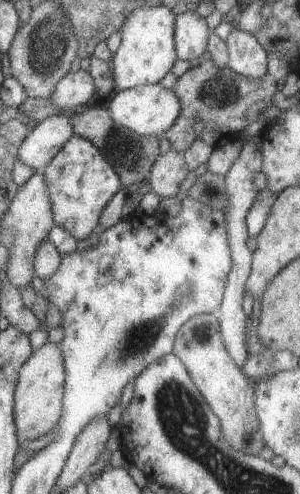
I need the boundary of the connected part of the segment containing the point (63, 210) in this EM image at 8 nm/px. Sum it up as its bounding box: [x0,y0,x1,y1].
[46,134,123,239]

